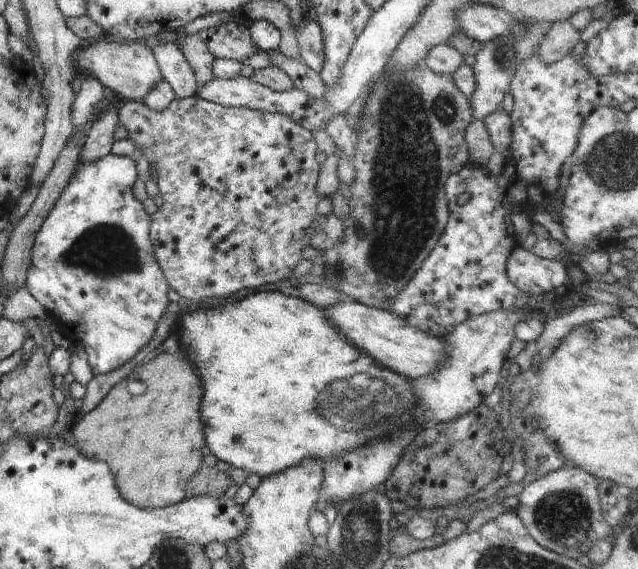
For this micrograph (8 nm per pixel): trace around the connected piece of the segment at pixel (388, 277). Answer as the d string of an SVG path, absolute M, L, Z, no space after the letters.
M398 62L390 71L384 71L375 77L371 84L366 105L363 109L363 120L357 134L357 148L352 164L356 171L354 182L340 185L340 190L346 198L349 205L349 214L340 219L343 225L343 236L332 246L324 248L325 254L325 285L335 287L341 294L351 296L362 305L391 311L391 302L393 299L409 284L409 281L416 275L420 266L430 254L430 250L436 246L444 233L446 222L449 220L449 209L447 208L447 197L445 196L445 183L452 173L459 172L464 166L469 165L469 151L465 140L466 130L473 121L473 111L471 110L469 100L456 87L448 74L435 74L426 67L424 62L416 67L402 67Z

